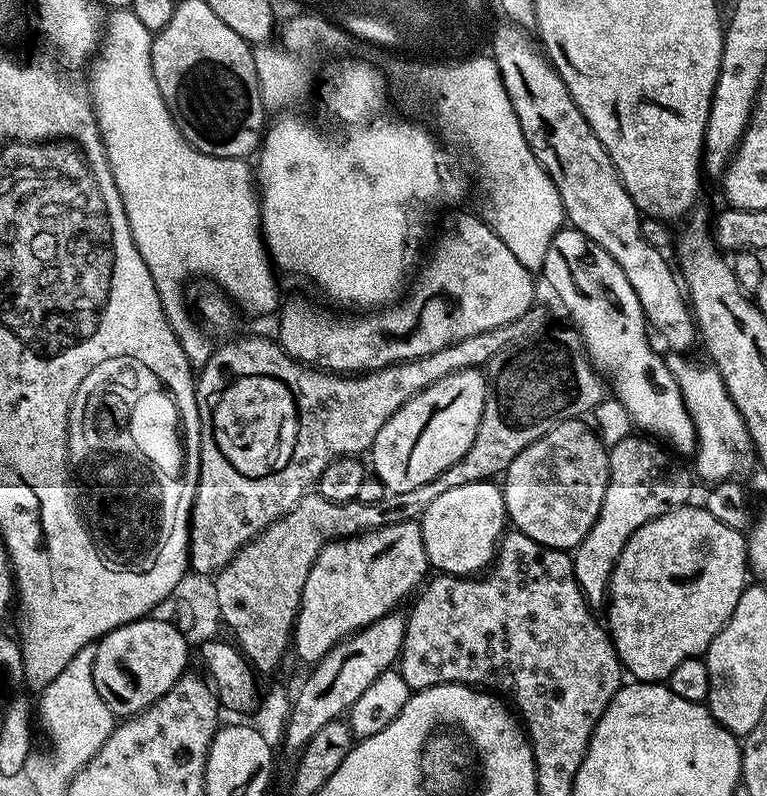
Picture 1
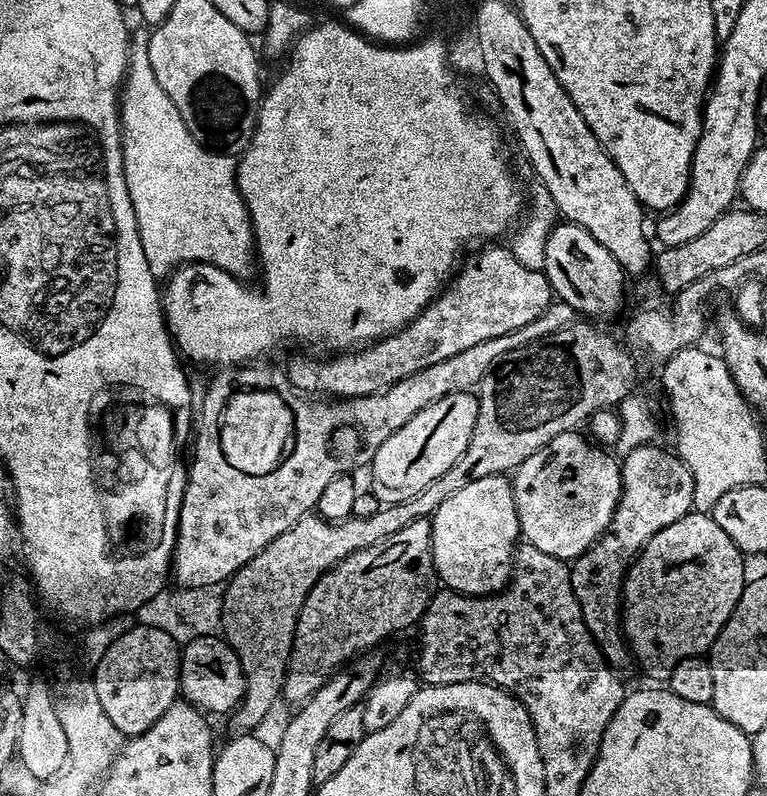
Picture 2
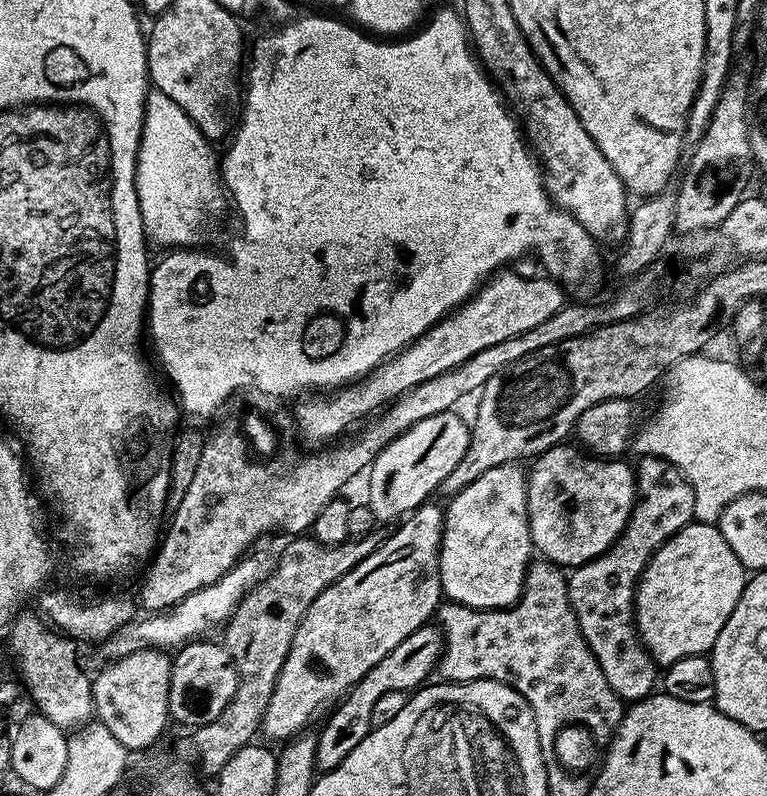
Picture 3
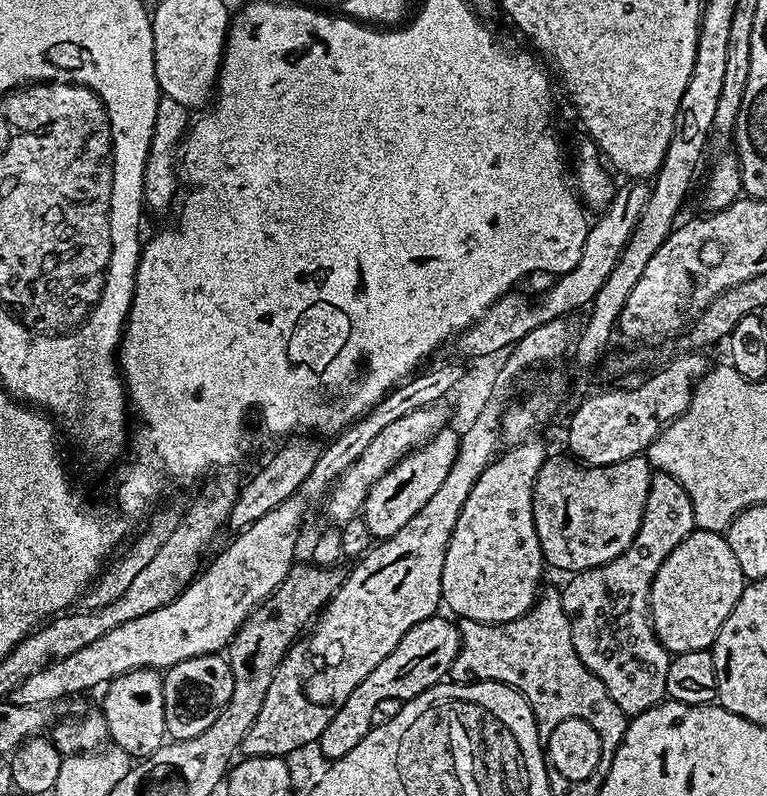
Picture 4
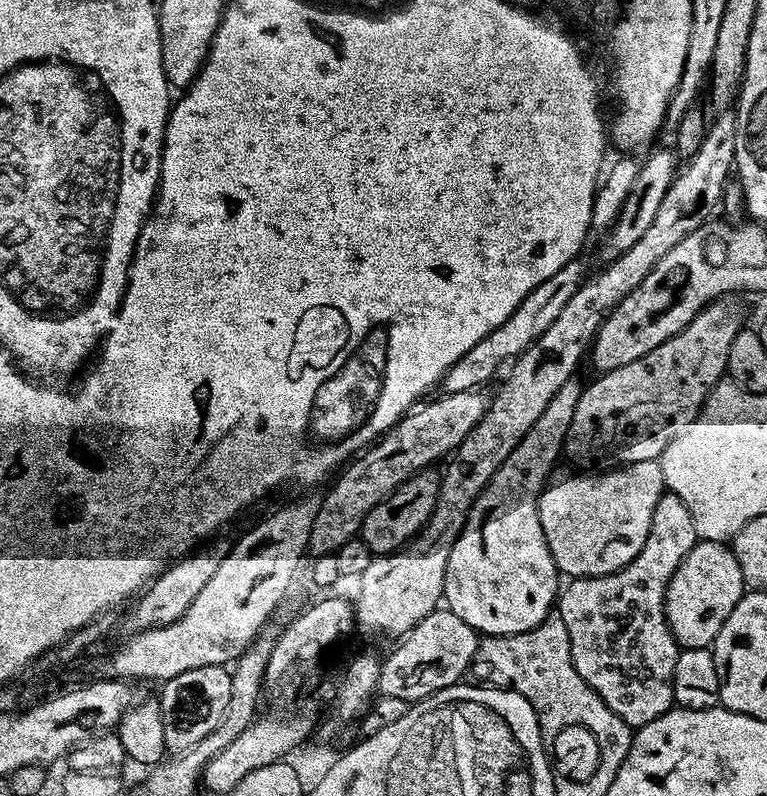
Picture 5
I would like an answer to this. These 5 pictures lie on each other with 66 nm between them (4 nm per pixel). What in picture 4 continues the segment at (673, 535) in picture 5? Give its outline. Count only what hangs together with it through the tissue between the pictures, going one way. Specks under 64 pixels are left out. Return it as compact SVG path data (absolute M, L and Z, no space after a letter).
M653 471L650 490L646 494L646 506L642 514L642 522L638 526L638 534L634 534L634 542L618 554L608 564L594 566L590 570L576 570L567 577L568 585L563 585L560 597L562 606L570 618L570 634L574 642L574 650L578 650L578 658L606 686L606 694L618 702L624 715L631 718L650 710L667 697L666 670L670 654L656 637L652 628L652 615L648 612L648 599L654 582L654 574L670 552L678 546L691 532L697 531L694 522L694 506L690 502L690 494L680 485L676 476L665 472Z

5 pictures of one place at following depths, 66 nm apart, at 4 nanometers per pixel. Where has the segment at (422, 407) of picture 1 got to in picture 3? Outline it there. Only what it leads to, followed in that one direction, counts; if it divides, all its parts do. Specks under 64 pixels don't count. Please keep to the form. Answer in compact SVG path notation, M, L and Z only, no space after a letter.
M447 411L439 412L438 415L430 418L422 418L422 422L418 422L413 428L407 428L401 436L393 438L372 460L366 472L366 477L368 476L366 503L372 513L376 515L377 521L396 519L399 521L401 518L415 513L420 505L431 497L428 495L439 489L441 482L450 474L450 470L454 470L454 466L458 466L458 462L462 462L468 449L470 428L467 423L463 424L458 417L452 415L456 414Z

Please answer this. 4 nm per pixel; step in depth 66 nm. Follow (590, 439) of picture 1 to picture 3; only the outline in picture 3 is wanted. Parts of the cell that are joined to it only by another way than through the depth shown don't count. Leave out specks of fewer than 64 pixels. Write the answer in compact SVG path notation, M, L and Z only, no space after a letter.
M561 442L547 448L531 461L532 469L529 467L526 472L528 525L533 549L543 559L551 560L568 570L603 554L620 536L620 531L626 526L632 507L636 504L636 474L623 464L623 459L597 458L585 454L579 447L571 448L570 445L571 443Z

